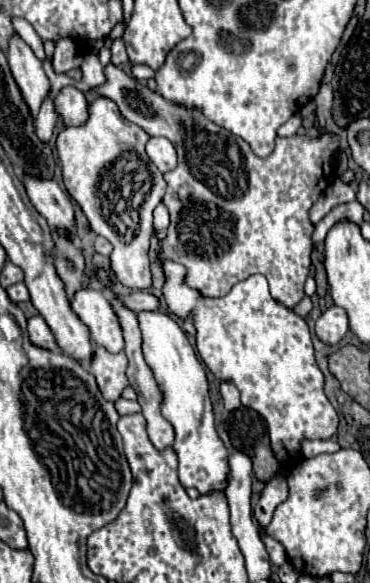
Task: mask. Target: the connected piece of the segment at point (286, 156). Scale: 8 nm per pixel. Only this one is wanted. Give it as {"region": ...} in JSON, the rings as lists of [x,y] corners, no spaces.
{"region":[[[114,64],[106,66],[104,74],[108,82],[96,90],[98,94],[116,102],[122,116],[144,128],[150,136],[164,136],[178,146],[178,166],[172,170],[172,174],[164,174],[168,182],[164,200],[170,208],[170,228],[166,240],[158,244],[158,262],[170,256],[170,260],[184,264],[188,270],[186,282],[210,298],[226,296],[236,282],[242,282],[252,274],[262,274],[272,288],[272,298],[286,308],[294,308],[304,298],[304,280],[310,272],[310,238],[314,226],[308,212],[318,200],[320,192],[332,182],[332,156],[338,150],[338,138],[330,132],[322,134],[320,138],[310,138],[306,134],[296,134],[290,138],[278,136],[274,152],[266,158],[258,158],[250,152],[250,146],[242,138],[218,128],[216,124],[210,124],[210,120],[206,120],[206,116],[202,116],[198,110],[166,104],[158,92],[152,92],[148,86],[140,84]]]}

